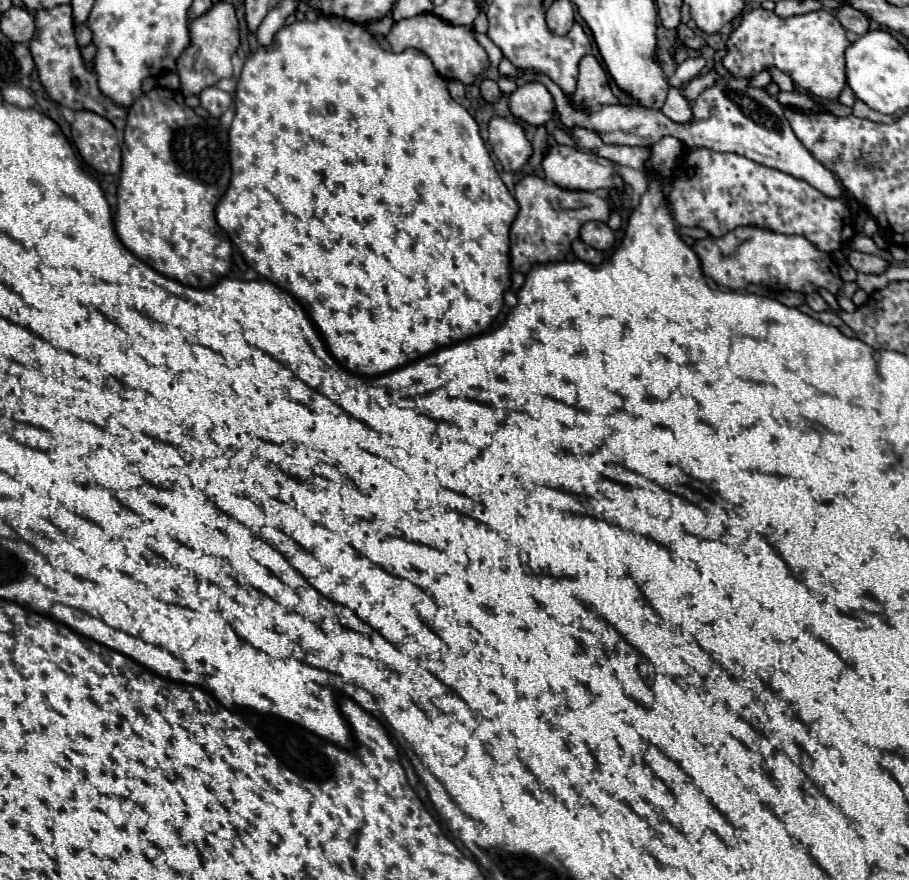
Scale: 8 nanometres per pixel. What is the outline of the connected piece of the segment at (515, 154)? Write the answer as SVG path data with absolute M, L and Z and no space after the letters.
M493 118L489 122L489 144L505 172L519 172L533 154L523 128L507 118Z

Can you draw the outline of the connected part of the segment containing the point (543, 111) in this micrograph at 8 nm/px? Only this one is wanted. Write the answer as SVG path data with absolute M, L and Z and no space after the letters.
M539 82L519 86L509 96L509 110L517 120L525 120L531 126L541 126L553 118L555 102L549 90Z

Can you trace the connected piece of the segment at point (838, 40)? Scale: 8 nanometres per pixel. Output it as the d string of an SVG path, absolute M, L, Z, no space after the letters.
M755 8L743 14L737 30L727 40L725 68L733 76L755 76L767 66L777 66L795 86L821 100L837 100L845 86L845 50L851 44L845 28L829 10L815 10L801 16L779 18L775 12Z

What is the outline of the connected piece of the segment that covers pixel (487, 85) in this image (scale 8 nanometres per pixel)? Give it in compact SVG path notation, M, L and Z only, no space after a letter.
M483 80L483 82L481 82L481 96L483 96L483 100L489 102L489 104L497 102L497 100L501 98L501 90L499 90L497 82L493 82L493 80Z

